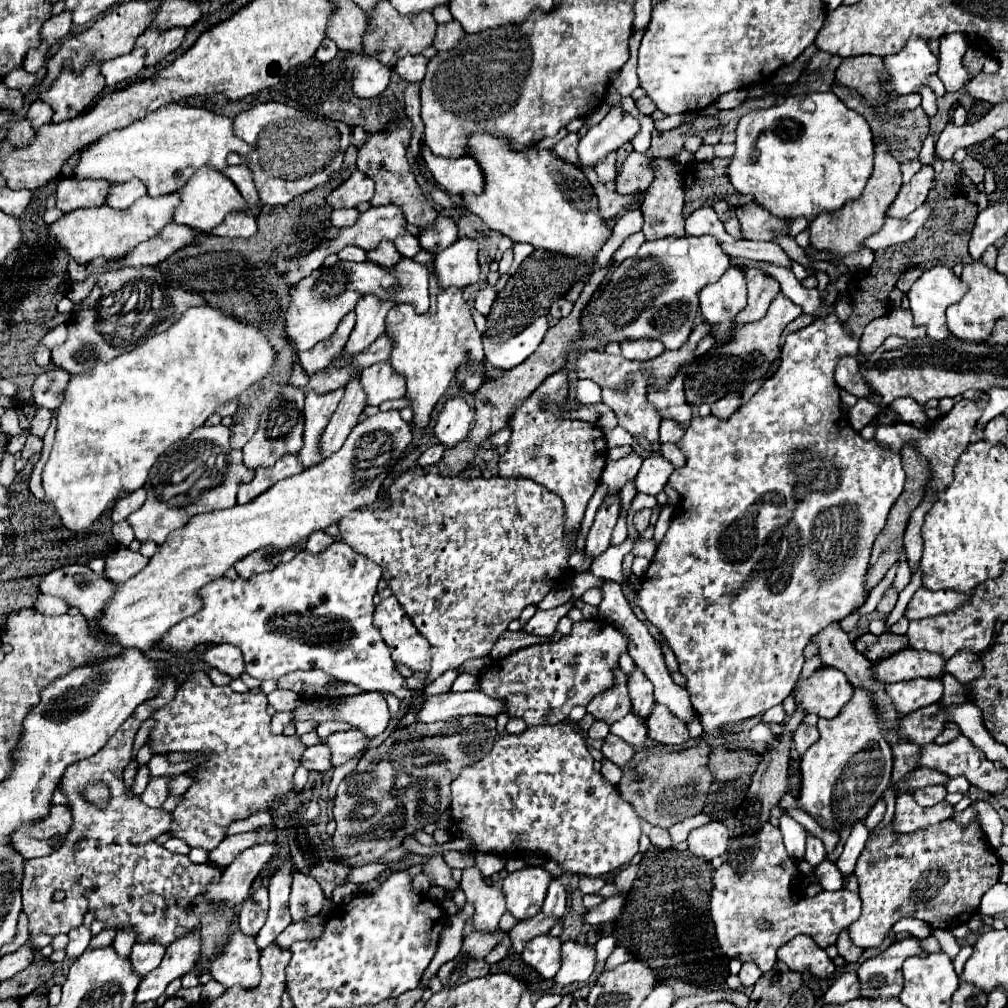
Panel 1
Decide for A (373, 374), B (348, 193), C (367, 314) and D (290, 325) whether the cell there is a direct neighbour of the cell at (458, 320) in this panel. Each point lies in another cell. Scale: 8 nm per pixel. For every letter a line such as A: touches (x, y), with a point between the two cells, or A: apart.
A: touches (399, 374)
B: apart
C: touches (386, 317)
D: touches (428, 296)

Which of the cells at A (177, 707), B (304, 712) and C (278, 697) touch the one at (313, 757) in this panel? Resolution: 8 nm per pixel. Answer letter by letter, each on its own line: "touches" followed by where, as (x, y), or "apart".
A: touches (301, 756)
B: apart
C: apart

